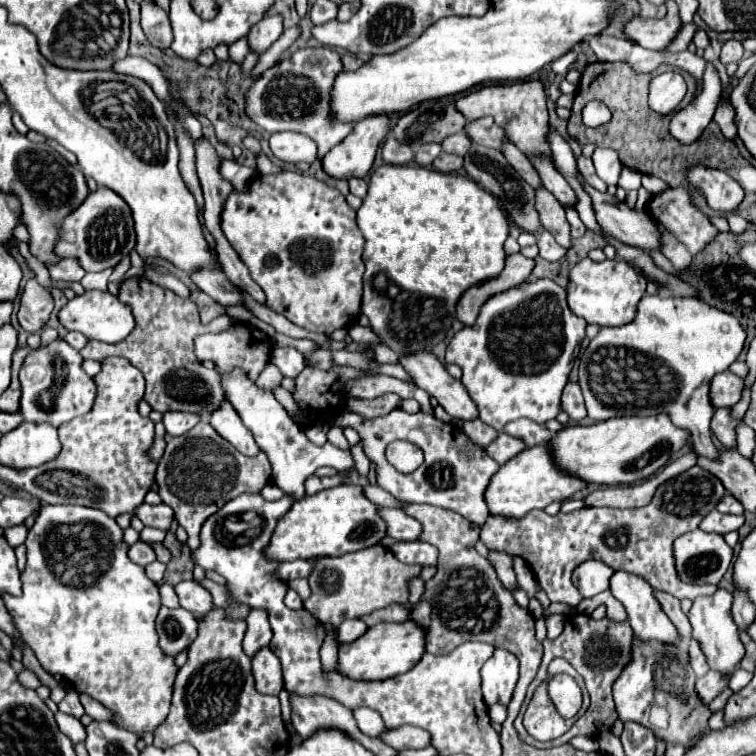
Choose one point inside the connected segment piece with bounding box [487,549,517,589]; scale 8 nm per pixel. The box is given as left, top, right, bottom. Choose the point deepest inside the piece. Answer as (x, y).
(503, 562)

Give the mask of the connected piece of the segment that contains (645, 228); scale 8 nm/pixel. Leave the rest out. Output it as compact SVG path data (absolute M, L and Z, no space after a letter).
M579 175L579 183L585 189L585 193L589 193L597 223L605 233L633 247L659 249L661 233L657 225L653 225L649 215L637 209L629 209L623 201L609 193L599 193L583 179L583 175Z

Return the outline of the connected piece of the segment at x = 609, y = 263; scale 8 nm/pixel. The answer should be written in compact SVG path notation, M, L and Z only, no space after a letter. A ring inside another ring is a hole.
M585 257L573 269L567 285L567 303L569 309L583 317L587 323L595 323L599 327L621 327L633 321L637 303L643 297L647 287L647 279L635 271L623 259L605 259L601 263Z

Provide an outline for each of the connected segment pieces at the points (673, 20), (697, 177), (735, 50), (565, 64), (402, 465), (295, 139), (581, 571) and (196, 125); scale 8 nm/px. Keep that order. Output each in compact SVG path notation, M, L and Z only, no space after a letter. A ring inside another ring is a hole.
M673 11L673 13L667 13L663 19L643 19L643 17L631 19L625 25L625 35L645 49L663 51L675 39L681 27L683 23L677 11Z
M697 165L689 169L687 179L693 187L703 189L707 204L714 210L734 210L744 198L744 190L739 183L723 171ZM727 183L733 183L733 185L727 185Z
M729 39L727 43L723 43L723 49L721 49L721 63L727 65L727 63L737 63L739 59L743 57L743 45L735 39Z
M569 51L567 55L563 55L561 59L557 59L553 65L551 65L551 69L553 69L553 73L555 75L563 75L563 73L567 73L567 69L569 69L569 65L575 61L575 51Z
M395 441L387 445L387 461L399 473L411 473L423 463L423 451L407 441Z
M273 133L269 137L271 153L283 163L315 163L315 143L299 133Z
M587 561L575 569L575 585L579 587L583 597L593 597L601 591L609 589L609 579L615 571L599 561Z
M183 115L183 123L187 123L187 131L193 137L193 141L197 141L199 137L203 137L201 133L201 123L193 117L193 115Z

